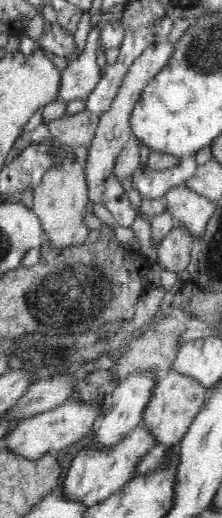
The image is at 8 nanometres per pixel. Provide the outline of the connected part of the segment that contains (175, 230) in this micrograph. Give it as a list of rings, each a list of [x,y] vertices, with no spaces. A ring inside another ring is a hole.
[[[174,225],[158,244],[157,263],[160,268],[181,276],[190,262],[194,240],[181,225]]]

